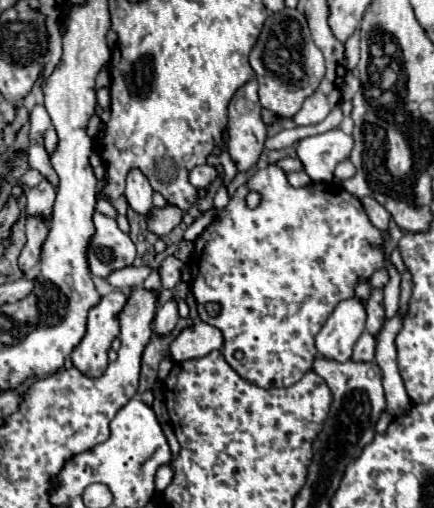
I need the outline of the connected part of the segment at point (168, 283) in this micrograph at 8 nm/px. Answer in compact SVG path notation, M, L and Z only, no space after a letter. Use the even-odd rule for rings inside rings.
M167 256L161 264L161 286L173 288L175 284L179 284L183 270L185 270L185 262L181 262L175 256Z

